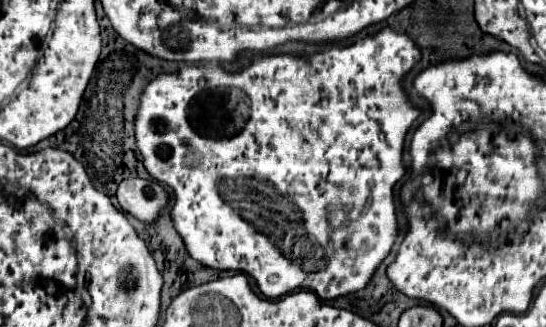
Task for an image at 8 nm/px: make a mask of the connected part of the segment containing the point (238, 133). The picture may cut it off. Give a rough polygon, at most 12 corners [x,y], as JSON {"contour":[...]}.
{"contour":[[387,27],[135,117],[189,255],[269,299],[363,289],[421,53]]}

